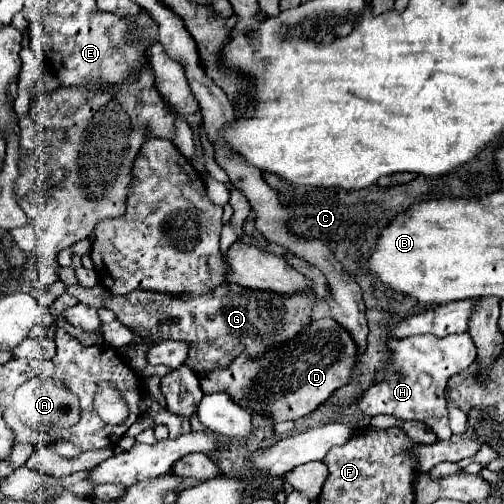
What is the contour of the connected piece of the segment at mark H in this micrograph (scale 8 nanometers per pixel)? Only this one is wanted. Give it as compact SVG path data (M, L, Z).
M468 332L464 334L450 334L446 338L436 338L432 334L420 334L420 336L408 336L402 340L392 340L388 342L388 368L386 376L380 384L374 384L364 392L364 396L358 400L360 410L368 416L374 418L378 414L390 414L400 420L418 420L424 424L432 424L432 420L438 420L440 416L446 416L448 420L448 410L446 410L446 382L450 376L466 370L472 364L472 338Z

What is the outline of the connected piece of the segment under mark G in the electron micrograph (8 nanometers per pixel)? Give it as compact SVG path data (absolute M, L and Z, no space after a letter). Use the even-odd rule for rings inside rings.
M222 284L204 296L170 296L160 292L136 290L128 296L102 296L104 308L116 314L124 326L142 338L152 336L154 344L160 340L188 342L190 354L186 364L196 372L210 372L228 366L240 352L256 358L276 344L294 338L304 324L310 322L314 294L302 292L294 296L278 296L272 292L246 290L238 284Z

